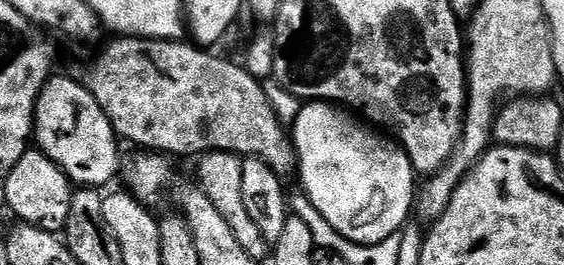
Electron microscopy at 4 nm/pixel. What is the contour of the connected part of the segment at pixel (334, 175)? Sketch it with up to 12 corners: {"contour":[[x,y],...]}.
{"contour":[[306,102],[291,124],[310,205],[350,244],[410,222],[400,143]]}

